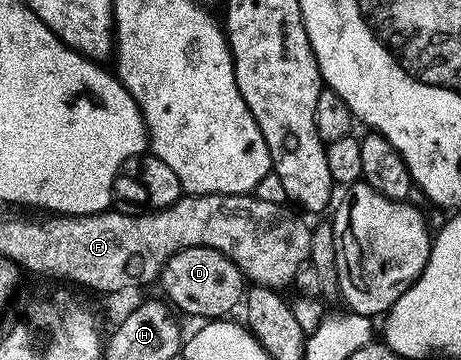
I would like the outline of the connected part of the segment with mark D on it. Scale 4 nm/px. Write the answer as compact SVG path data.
M191 247L171 255L161 269L160 285L170 306L200 319L228 318L232 314L229 312L242 304L247 292L247 279L239 267L227 255L207 247Z

